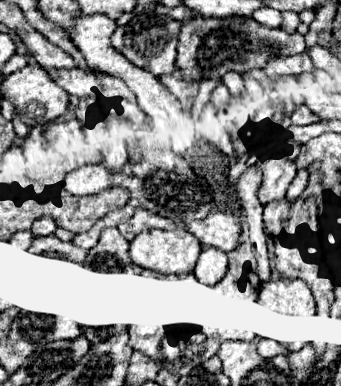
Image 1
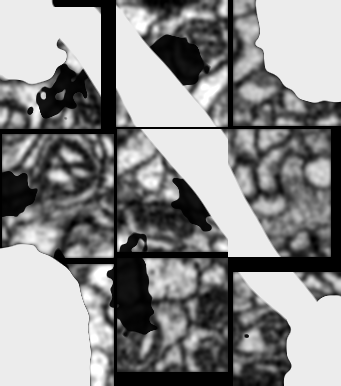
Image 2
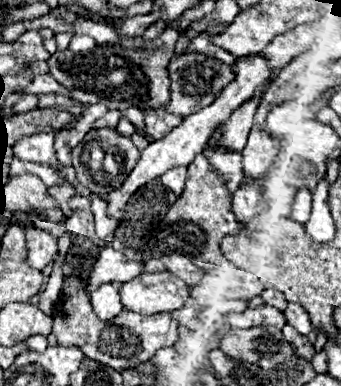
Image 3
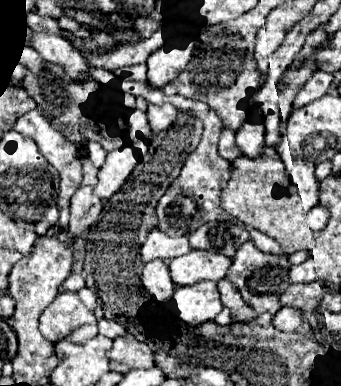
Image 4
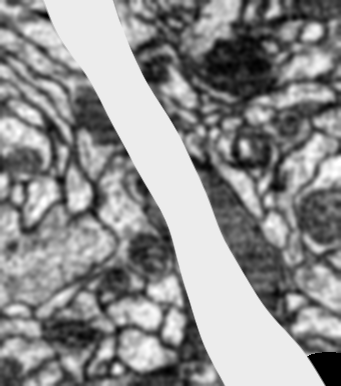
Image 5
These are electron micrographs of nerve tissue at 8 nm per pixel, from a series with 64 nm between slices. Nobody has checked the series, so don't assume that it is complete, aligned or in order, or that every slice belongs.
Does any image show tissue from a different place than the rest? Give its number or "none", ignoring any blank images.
none

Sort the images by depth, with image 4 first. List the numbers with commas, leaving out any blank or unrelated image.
4, 5, 3, 1, 2

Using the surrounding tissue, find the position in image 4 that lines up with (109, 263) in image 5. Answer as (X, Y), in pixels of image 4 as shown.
(227, 217)

